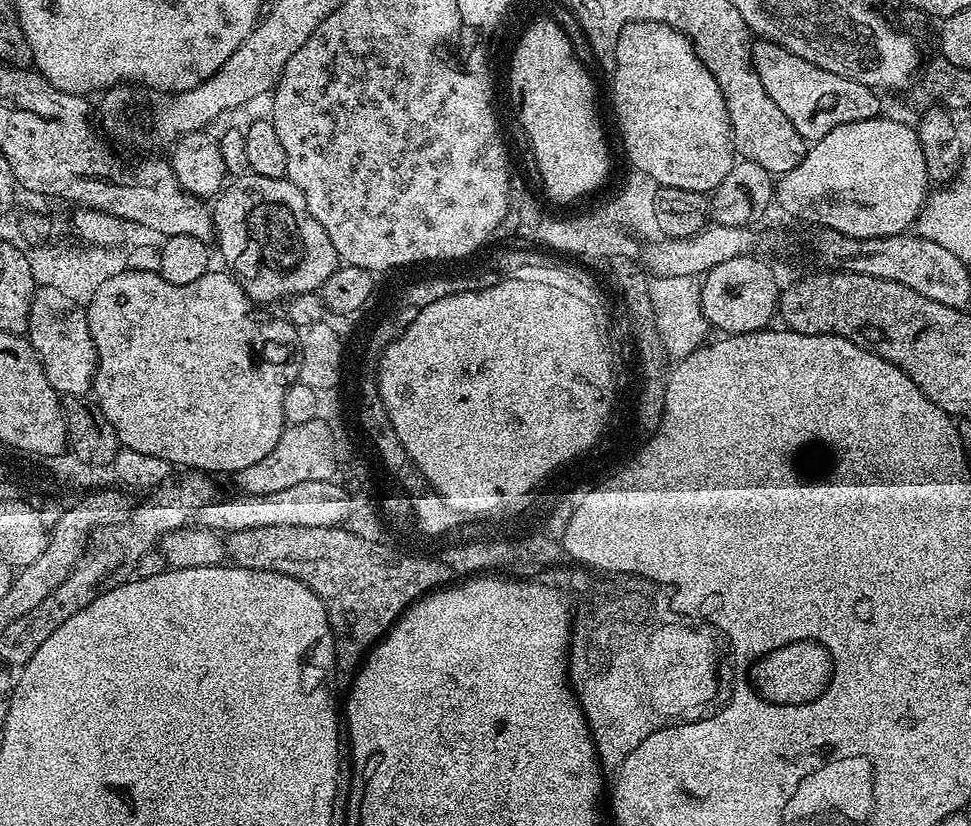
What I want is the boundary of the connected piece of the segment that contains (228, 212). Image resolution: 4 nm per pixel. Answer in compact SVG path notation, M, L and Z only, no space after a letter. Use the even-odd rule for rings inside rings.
M251 174L237 176L215 197L214 203L210 208L214 244L220 247L220 256L228 263L227 271L240 281L253 304L268 306L264 304L272 304L275 300L284 302L296 295L315 292L336 271L338 257L334 242L330 242L330 234L326 234L318 218L310 214L310 206L306 206L302 190L287 178L279 180Z

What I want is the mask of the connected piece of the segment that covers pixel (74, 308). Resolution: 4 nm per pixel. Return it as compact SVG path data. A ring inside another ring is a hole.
M52 286L37 287L30 302L26 335L46 370L50 386L54 386L61 397L84 398L92 392L92 379L96 377L96 347L90 334L88 313L79 301Z

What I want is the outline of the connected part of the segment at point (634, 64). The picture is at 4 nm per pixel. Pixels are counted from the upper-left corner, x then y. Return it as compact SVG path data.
M634 22L625 24L616 43L616 65L610 73L612 80L612 108L616 111L616 124L620 127L620 140L624 143L624 152L628 155L629 165L632 168L651 173L659 187L677 188L678 190L690 190L691 192L711 193L730 174L734 163L734 145L732 143L732 127L726 110L726 102L714 74L706 70L706 66L700 61L700 55L694 50L694 46L678 30L674 30L668 24L662 22Z

